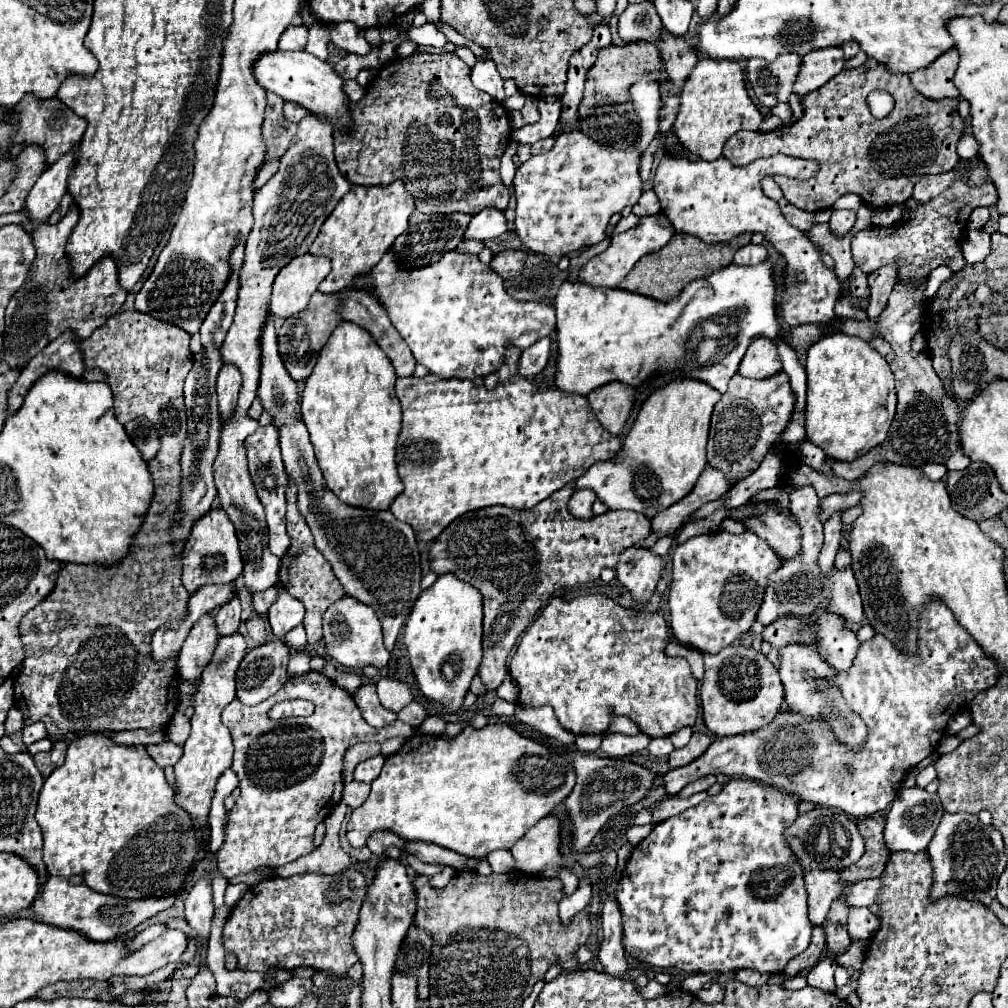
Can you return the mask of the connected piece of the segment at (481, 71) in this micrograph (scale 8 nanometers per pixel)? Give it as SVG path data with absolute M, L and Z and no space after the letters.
M476 60L472 68L472 84L488 94L492 94L498 102L504 100L504 86L502 78L492 60Z

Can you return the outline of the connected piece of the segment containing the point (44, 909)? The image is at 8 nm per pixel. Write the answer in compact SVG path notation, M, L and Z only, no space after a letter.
M48 876L44 890L36 896L30 910L40 922L54 924L60 928L72 928L76 932L88 934L92 940L112 940L116 936L122 936L130 930L134 930L140 922L148 920L150 916L170 908L174 904L174 896L168 898L148 898L148 900L124 900L116 896L106 896L100 892L92 892L86 884L72 886L66 878Z

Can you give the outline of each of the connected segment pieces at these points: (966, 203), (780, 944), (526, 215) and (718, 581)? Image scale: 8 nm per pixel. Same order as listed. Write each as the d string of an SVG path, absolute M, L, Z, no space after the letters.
M956 182L952 188L944 190L940 196L930 200L926 206L918 206L916 202L907 200L904 204L902 218L884 228L884 226L870 226L860 230L852 238L852 258L864 272L874 272L892 260L898 260L898 280L920 280L928 276L936 266L948 264L954 272L964 268L960 240L966 230L968 216L978 206L996 206L998 202L996 186L984 184L980 188L970 188L966 182Z
M728 780L722 788L720 794L710 796L708 800L700 802L698 806L672 816L668 820L662 820L654 826L654 830L634 846L630 860L626 864L626 870L622 872L622 880L616 890L616 900L622 912L624 920L624 948L630 952L634 958L640 958L652 966L658 968L676 968L682 972L710 972L710 970L720 970L720 972L736 972L742 968L750 968L756 972L768 972L776 974L782 972L784 966L804 952L804 948L810 944L810 934L812 934L812 922L808 920L806 912L806 890L804 890L804 870L798 866L796 856L788 848L782 832L794 818L798 816L796 802L792 800L790 794L780 792L770 786L756 784L752 780Z
M652 72L640 74L640 78L630 86L630 102L634 106L636 116L640 118L638 122L638 138L626 148L620 150L612 144L600 144L592 138L588 138L582 130L570 130L568 134L562 134L556 138L556 144L552 150L532 156L528 162L524 162L514 176L514 188L516 188L516 234L522 240L526 248L532 252L548 254L548 256L562 256L570 254L582 246L592 246L602 242L604 230L608 226L608 220L612 214L622 212L624 206L634 206L642 194L642 180L640 180L640 158L644 150L650 146L658 132L660 124L660 108L662 108L662 98L660 98L660 84L656 82L656 76Z
M746 530L742 534L714 532L700 534L680 544L674 550L674 568L672 568L672 584L670 584L670 626L680 644L694 646L702 652L720 652L730 646L738 636L748 632L756 620L760 604L764 600L764 592L768 586L770 574L778 570L782 564L776 552L762 540L758 534Z

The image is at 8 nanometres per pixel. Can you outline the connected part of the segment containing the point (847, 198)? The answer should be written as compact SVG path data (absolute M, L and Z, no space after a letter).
M844 194L844 198L840 198L832 208L834 210L840 210L840 208L850 208L850 210L858 210L862 206L862 200L860 196L856 194Z

